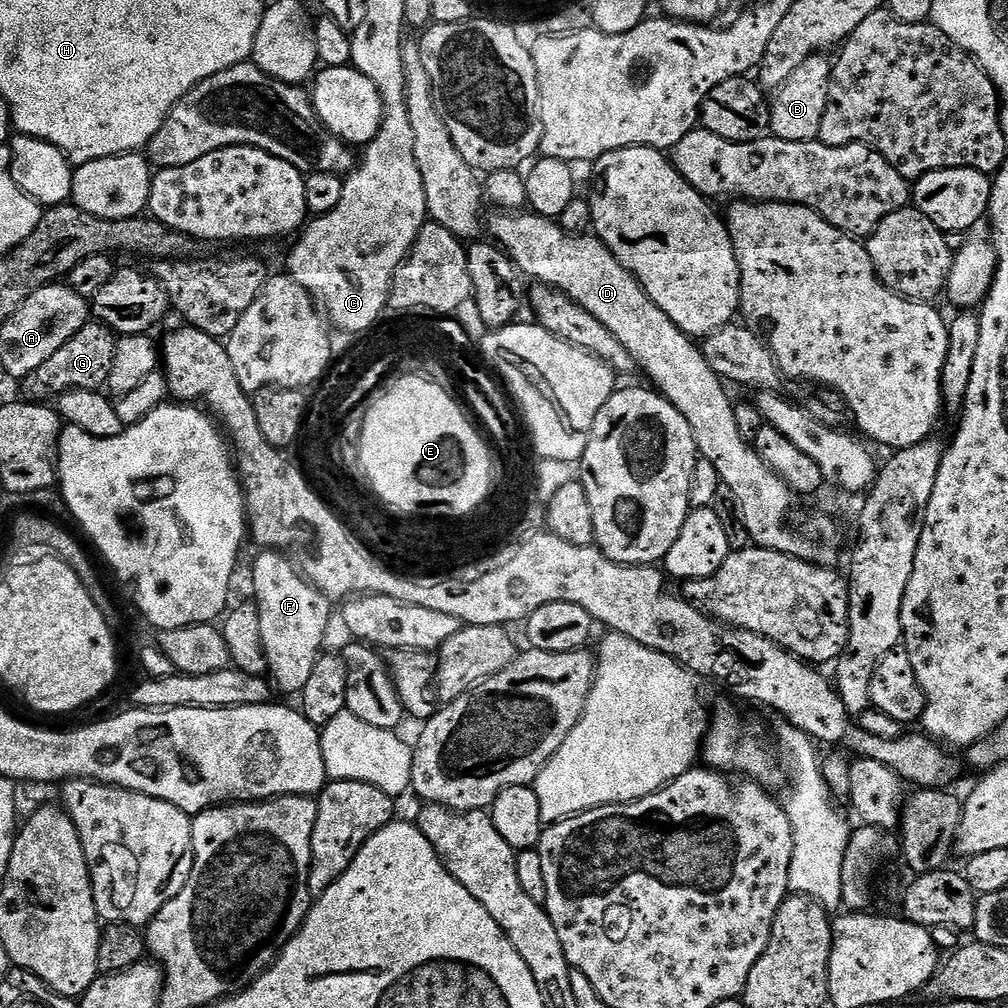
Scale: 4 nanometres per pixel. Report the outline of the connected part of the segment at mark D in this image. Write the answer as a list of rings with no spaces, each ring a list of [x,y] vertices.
[[[524,210],[519,214],[501,211],[496,216],[487,217],[486,232],[499,247],[507,252],[513,264],[520,269],[525,277],[542,284],[551,284],[559,292],[564,292],[582,310],[590,310],[626,350],[636,359],[636,367],[642,373],[645,372],[654,385],[655,391],[665,396],[673,406],[690,422],[690,430],[694,430],[696,439],[696,451],[705,460],[709,460],[718,470],[721,485],[732,491],[734,499],[740,503],[740,520],[744,523],[746,531],[752,535],[751,543],[758,548],[769,548],[782,554],[790,554],[799,560],[808,560],[811,564],[835,565],[837,562],[834,553],[828,549],[827,543],[807,535],[799,536],[792,528],[784,528],[788,520],[788,511],[792,508],[794,493],[788,483],[776,473],[776,471],[764,461],[756,452],[755,447],[749,441],[742,438],[738,430],[738,422],[734,418],[734,400],[728,397],[729,389],[725,381],[721,380],[718,373],[710,370],[710,362],[706,362],[701,345],[693,337],[687,336],[657,304],[649,298],[646,290],[614,258],[614,254],[605,246],[599,238],[592,234],[573,234],[565,232],[555,219],[546,216],[537,216],[531,211]]]

